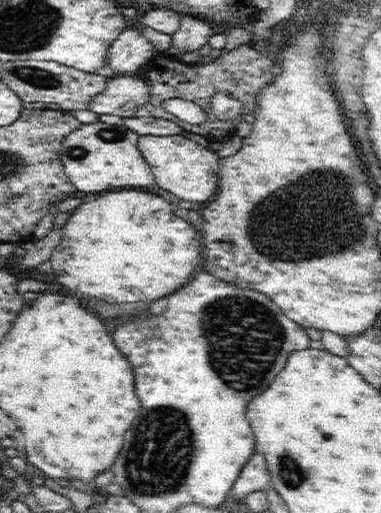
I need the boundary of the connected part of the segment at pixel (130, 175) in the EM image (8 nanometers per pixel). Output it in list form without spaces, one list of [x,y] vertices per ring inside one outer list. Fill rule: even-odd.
[[[95,124],[82,125],[65,137],[60,150],[60,159],[67,173],[69,180],[75,185],[77,192],[105,192],[105,190],[147,188],[155,184],[154,174],[151,165],[143,160],[139,152],[138,142],[140,134],[131,131],[123,124]]]

